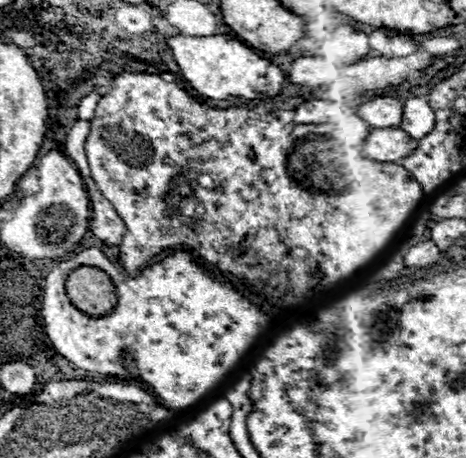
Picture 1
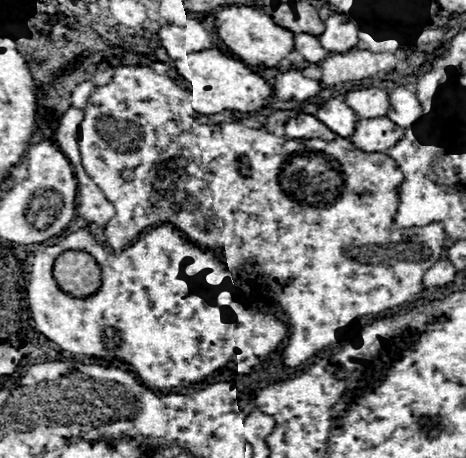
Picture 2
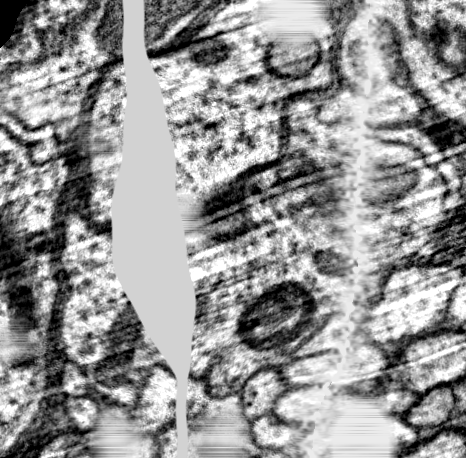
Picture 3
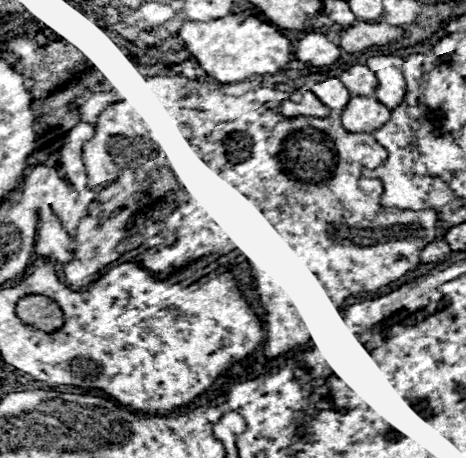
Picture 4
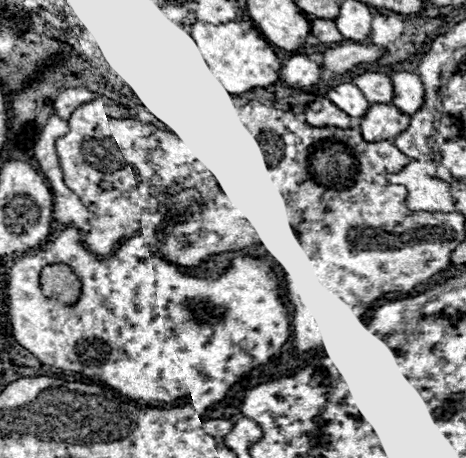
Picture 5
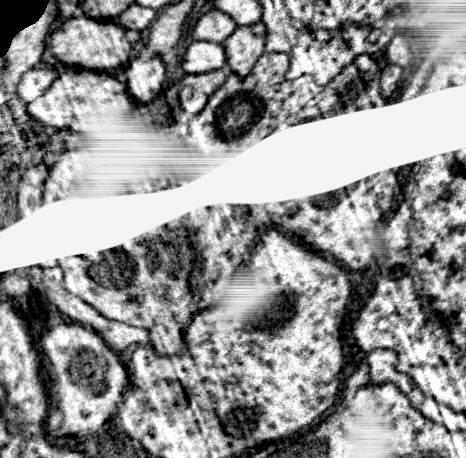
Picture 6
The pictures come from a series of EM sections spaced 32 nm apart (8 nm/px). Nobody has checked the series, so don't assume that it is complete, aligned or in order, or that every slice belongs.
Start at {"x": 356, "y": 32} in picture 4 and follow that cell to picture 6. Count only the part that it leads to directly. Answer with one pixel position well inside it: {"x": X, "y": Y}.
{"x": 170, "y": 25}

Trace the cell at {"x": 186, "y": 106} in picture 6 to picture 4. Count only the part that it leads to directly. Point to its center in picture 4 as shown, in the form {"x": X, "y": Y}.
{"x": 300, "y": 103}

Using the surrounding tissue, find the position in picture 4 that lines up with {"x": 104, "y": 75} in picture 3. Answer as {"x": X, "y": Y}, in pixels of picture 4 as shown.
{"x": 149, "y": 412}

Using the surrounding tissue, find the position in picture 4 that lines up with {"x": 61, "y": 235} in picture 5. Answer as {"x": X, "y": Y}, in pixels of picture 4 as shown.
{"x": 39, "y": 265}

